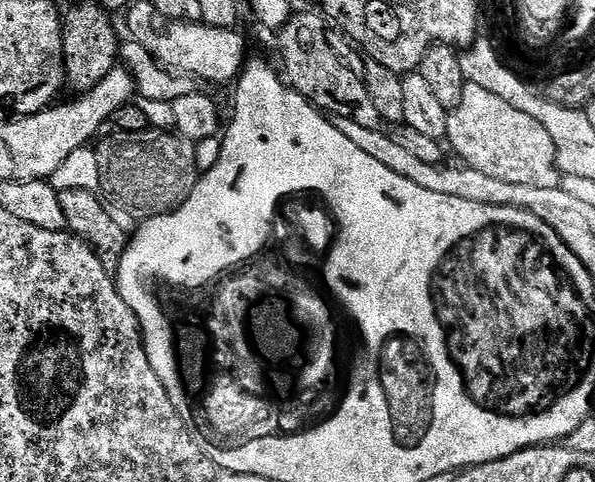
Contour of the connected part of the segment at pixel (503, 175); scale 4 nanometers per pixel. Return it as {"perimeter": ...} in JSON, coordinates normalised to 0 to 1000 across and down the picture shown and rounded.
{"perimeter":[[[780,174],[775,210],[751,237],[750,290],[780,344],[855,382],[933,388],[943,361],[933,340],[933,299],[916,263],[845,205],[795,174]]]}

